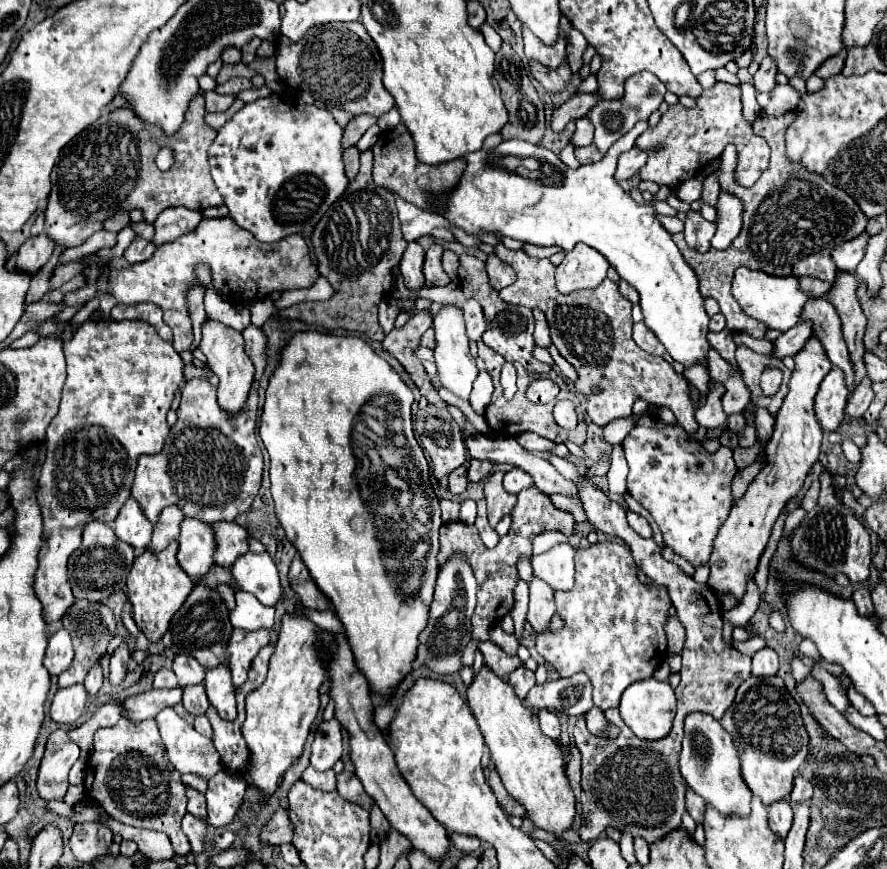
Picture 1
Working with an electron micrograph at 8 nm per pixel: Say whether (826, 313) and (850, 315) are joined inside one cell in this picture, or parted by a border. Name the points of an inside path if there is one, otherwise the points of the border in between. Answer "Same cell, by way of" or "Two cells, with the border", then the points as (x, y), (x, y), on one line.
Two cells, with the border (825, 296), (828, 297), (828, 300), (832, 301), (841, 320), (844, 342), (846, 342), (850, 360), (852, 361), (855, 387)

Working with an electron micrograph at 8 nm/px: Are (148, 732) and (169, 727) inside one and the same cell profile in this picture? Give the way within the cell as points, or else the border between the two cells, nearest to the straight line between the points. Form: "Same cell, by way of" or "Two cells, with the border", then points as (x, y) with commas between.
Two cells, with the border (155, 719), (167, 752), (167, 759), (169, 760), (170, 766), (176, 768), (176, 770), (181, 775)

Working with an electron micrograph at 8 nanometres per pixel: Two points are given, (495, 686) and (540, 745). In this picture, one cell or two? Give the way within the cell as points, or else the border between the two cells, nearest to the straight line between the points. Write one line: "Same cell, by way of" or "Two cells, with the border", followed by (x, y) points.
Same cell, by way of (515, 716)

